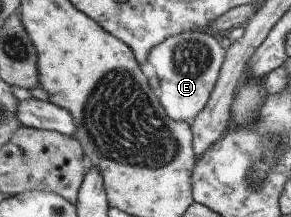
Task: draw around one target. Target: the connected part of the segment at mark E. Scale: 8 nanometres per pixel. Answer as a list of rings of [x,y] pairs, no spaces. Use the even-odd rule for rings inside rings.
[[[185,32],[175,37],[167,37],[165,41],[149,49],[147,67],[144,70],[157,78],[158,101],[169,119],[191,125],[197,113],[207,105],[225,57],[226,49],[221,47],[220,43],[220,36]]]

